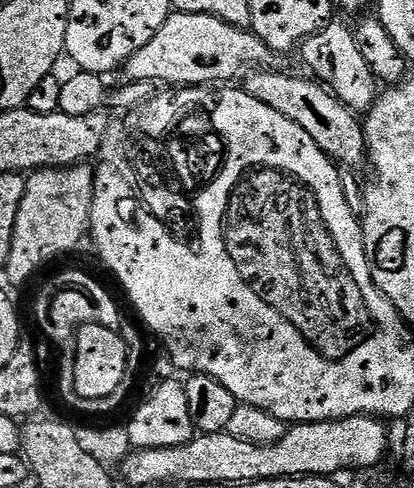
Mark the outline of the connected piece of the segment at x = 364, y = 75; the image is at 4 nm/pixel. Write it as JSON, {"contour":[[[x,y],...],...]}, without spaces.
{"contour":[[[340,18],[325,25],[321,31],[309,36],[299,49],[301,60],[310,68],[312,75],[324,84],[337,99],[345,103],[354,114],[364,114],[373,107],[379,95],[377,75],[367,66],[363,54],[359,54],[357,38],[352,27],[349,28]]]}

